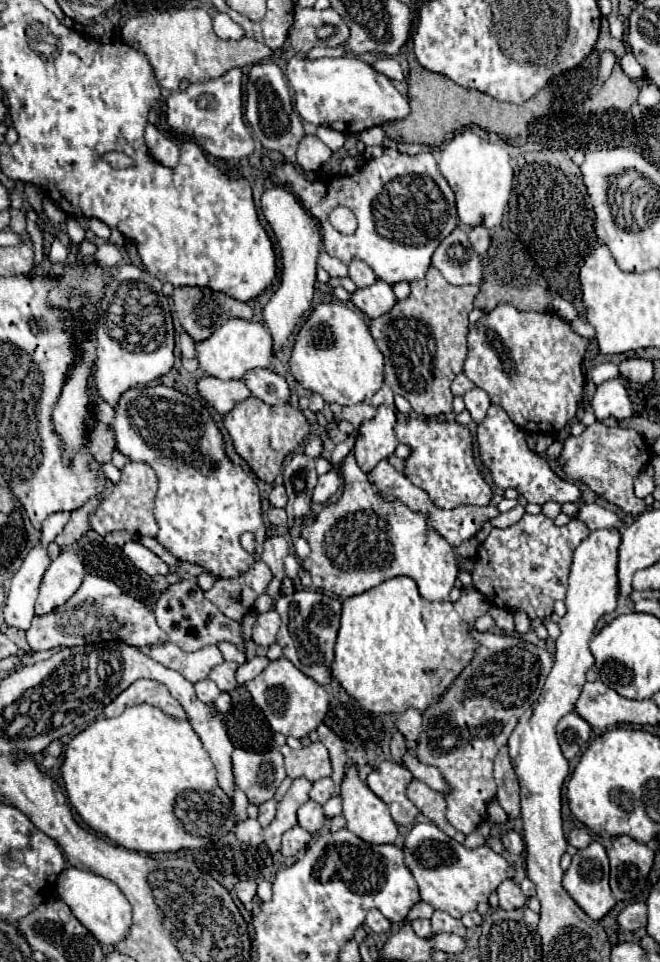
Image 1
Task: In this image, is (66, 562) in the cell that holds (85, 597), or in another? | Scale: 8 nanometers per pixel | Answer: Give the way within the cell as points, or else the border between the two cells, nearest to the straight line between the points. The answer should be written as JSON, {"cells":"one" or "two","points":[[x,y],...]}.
{"cells":"two","points":[[35,616],[42,618],[42,616],[51,614],[51,611],[54,611],[57,607],[62,607],[77,592],[86,574]]}

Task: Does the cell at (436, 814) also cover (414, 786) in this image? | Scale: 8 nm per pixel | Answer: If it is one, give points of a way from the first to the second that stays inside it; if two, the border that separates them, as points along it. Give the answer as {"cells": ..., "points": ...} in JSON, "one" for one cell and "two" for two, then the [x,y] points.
{"cells":"one","points":[[421,789]]}

